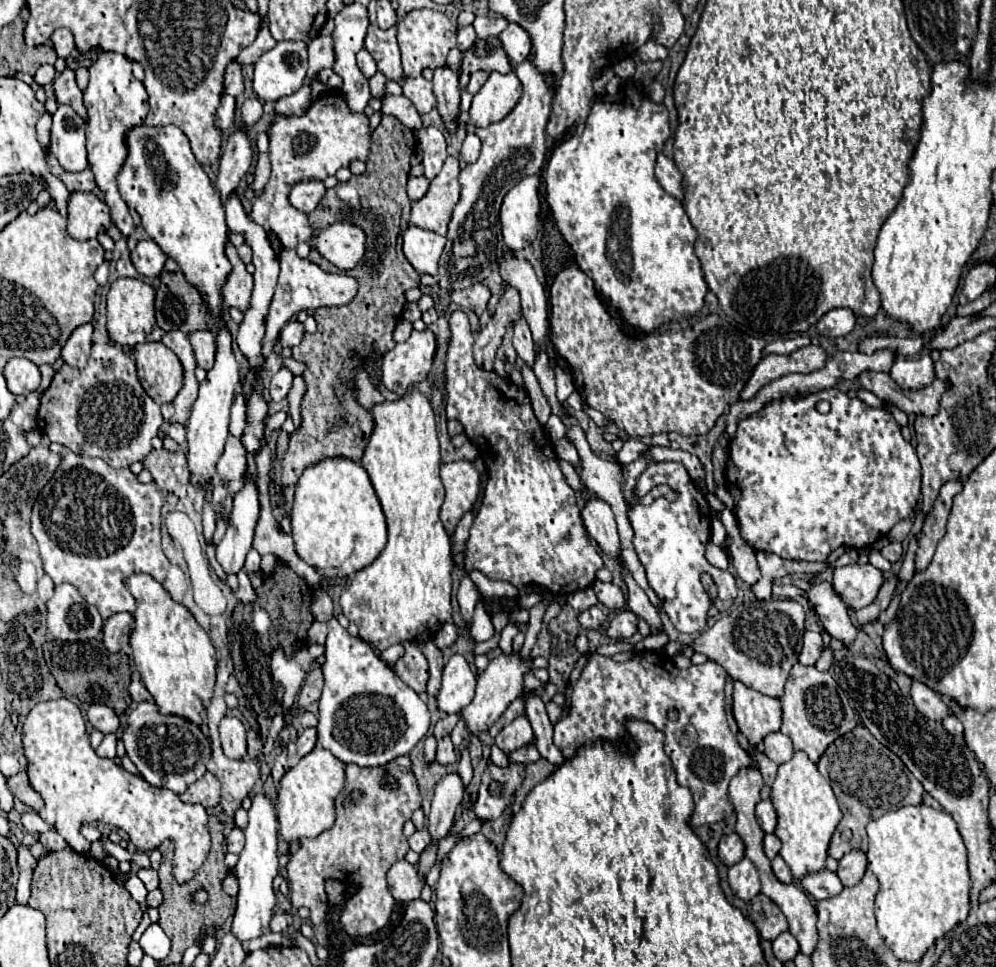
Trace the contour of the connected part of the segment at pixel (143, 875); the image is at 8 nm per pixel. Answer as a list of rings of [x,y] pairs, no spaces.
[[[137,870],[137,876],[143,880],[143,884],[145,884],[145,888],[147,890],[155,890],[155,888],[159,888],[159,878],[157,878],[157,872],[155,870]]]

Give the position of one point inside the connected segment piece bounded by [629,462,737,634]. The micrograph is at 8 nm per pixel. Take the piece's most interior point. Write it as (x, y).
(670, 537)

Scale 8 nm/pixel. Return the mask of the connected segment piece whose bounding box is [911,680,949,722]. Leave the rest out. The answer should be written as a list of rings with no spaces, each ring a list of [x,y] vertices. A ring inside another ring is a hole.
[[[913,680],[911,684],[911,698],[917,706],[917,710],[925,716],[931,718],[935,722],[941,722],[947,714],[949,714],[949,706],[943,702],[943,698],[939,698],[931,688],[927,688],[923,682]]]

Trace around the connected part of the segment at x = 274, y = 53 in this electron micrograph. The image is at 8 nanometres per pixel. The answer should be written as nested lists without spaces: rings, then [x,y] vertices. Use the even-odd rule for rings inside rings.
[[[283,40],[255,62],[253,90],[259,100],[275,102],[295,94],[305,80],[307,46],[303,42]]]

